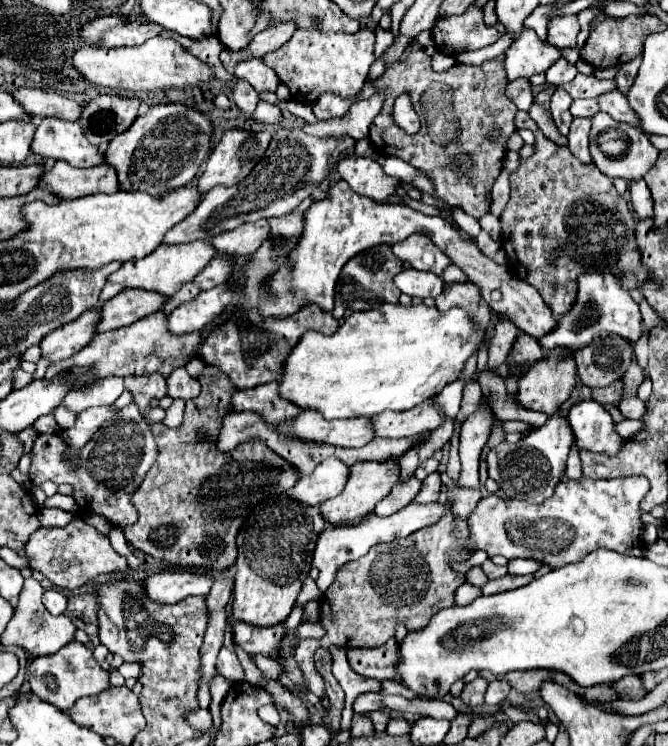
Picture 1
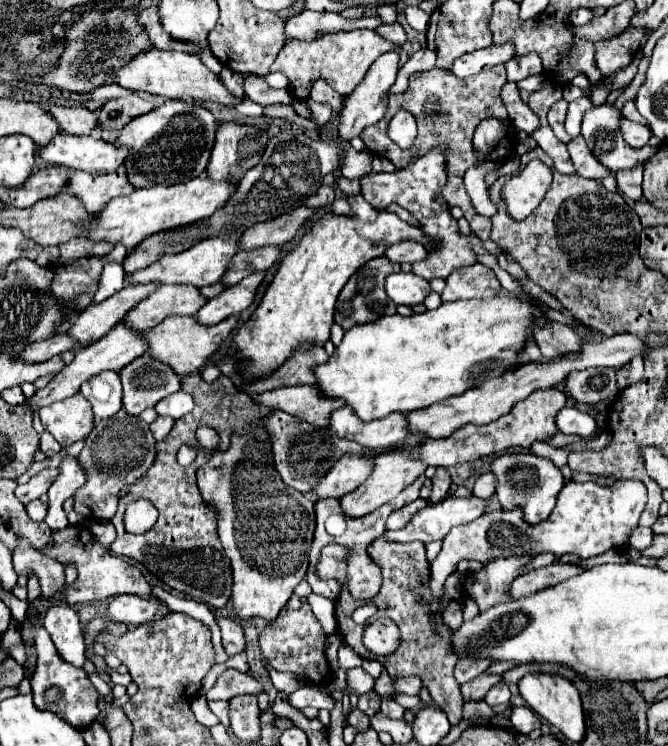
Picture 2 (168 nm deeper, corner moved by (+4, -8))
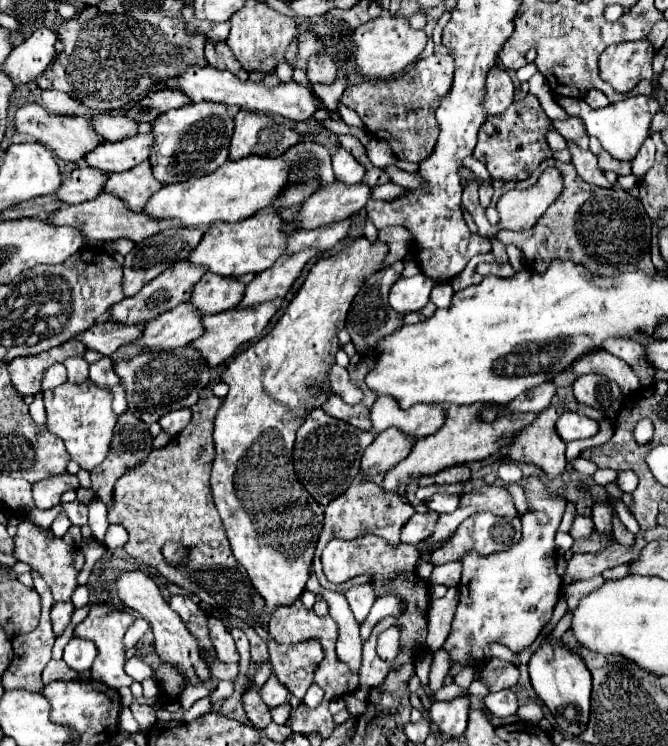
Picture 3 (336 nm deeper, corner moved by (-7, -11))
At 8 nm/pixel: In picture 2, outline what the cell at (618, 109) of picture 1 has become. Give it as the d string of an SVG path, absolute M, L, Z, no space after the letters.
M621 119L621 133L623 133L625 143L633 149L641 149L651 139L651 131L645 125L633 123L629 119Z

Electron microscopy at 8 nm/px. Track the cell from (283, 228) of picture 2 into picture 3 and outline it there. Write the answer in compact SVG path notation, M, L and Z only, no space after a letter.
M336 180L332 186L320 188L302 204L302 208L296 212L294 224L298 230L312 230L324 224L334 224L362 210L368 200L370 188L366 184L348 186Z

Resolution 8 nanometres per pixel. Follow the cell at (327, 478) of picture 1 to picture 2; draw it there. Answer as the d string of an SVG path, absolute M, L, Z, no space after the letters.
M347 453L337 461L337 465L325 475L325 479L315 489L317 497L343 497L349 491L357 489L373 471L373 459L367 455Z

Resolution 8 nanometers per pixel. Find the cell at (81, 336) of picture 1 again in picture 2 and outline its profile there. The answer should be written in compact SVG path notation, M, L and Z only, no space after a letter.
M127 283L121 291L111 295L101 303L91 303L83 313L75 317L73 327L69 329L71 337L77 337L81 347L99 341L113 325L117 325L139 301L149 297L161 283L145 283L145 285L131 285Z

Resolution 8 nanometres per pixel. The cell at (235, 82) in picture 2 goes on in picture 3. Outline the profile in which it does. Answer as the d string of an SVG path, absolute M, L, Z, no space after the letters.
M210 40L206 42L206 60L210 66L218 68L218 70L230 70L234 76L238 76L240 80L248 80L248 72L240 66L240 62L234 58L234 54L230 52L230 48L226 46L226 42L222 44L212 44Z

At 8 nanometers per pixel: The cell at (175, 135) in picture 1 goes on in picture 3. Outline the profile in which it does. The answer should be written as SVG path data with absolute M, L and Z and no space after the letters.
M216 102L186 104L184 108L164 112L152 122L152 136L156 140L150 164L152 174L162 184L184 182L196 176L206 176L220 168L228 160L228 146L232 138L234 122L228 112L228 106Z

